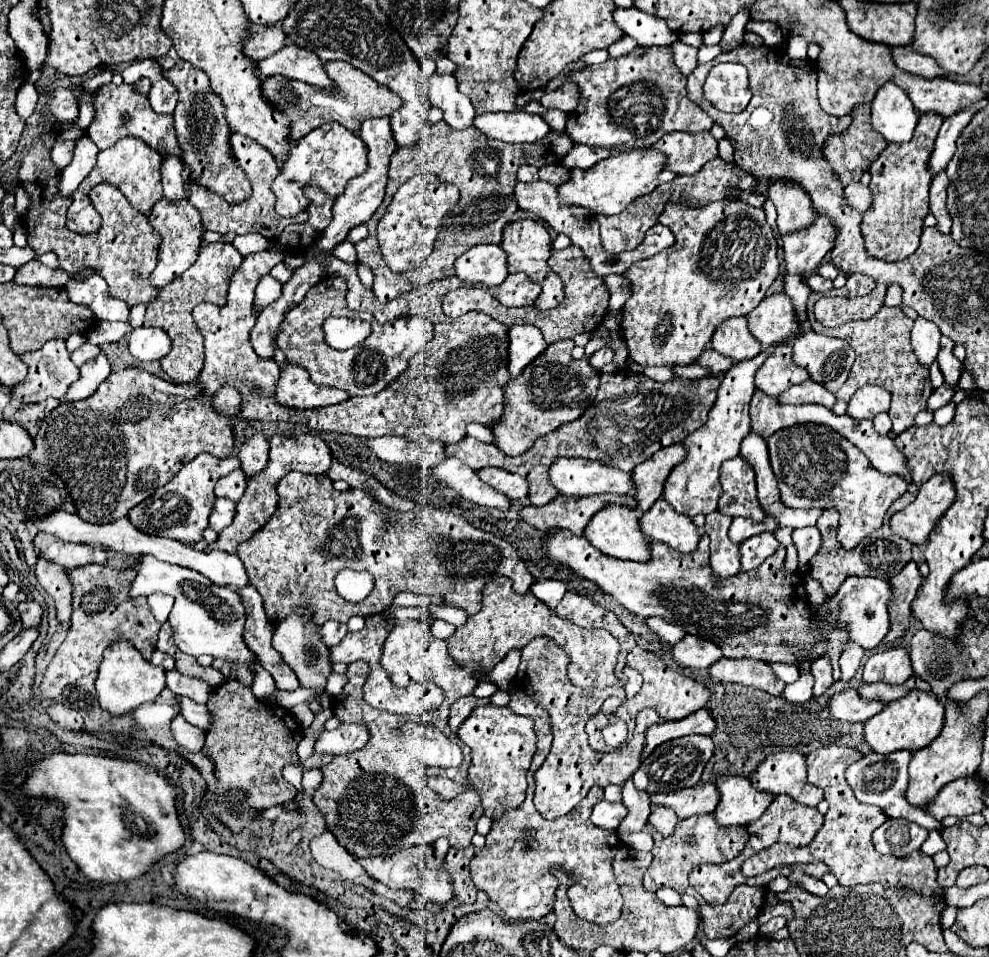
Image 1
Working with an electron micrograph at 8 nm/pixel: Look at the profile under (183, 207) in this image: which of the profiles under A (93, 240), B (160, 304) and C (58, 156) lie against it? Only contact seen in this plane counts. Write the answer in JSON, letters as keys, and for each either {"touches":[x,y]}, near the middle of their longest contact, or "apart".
{"A":{"touches":[157,253]},"B":{"touches":[185,269]},"C":"apart"}

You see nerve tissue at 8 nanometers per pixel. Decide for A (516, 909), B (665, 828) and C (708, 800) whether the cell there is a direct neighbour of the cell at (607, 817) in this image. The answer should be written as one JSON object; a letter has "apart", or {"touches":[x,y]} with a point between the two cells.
{"A":{"touches":[596,824]},"B":"apart","C":"apart"}

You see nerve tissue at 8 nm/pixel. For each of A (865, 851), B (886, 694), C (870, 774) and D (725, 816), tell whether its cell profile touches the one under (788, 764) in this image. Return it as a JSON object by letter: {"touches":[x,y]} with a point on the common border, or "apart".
{"A":{"touches":[807,779]},"B":"apart","C":"apart","D":{"touches":[759,789]}}

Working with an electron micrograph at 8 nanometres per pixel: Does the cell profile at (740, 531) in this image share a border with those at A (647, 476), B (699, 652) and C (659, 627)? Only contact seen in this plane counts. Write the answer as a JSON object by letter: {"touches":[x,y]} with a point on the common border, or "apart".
{"A":"apart","B":"apart","C":"apart"}

